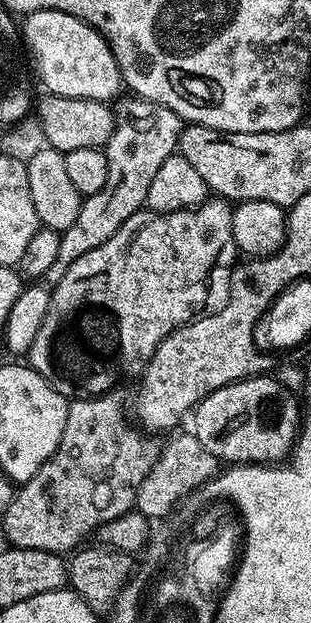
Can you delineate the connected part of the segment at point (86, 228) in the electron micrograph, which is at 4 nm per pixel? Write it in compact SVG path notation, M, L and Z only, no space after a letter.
M141 98L129 99L117 101L114 132L104 146L108 158L108 182L104 182L104 190L83 199L76 222L72 222L72 226L62 233L60 254L56 254L52 270L48 270L44 277L47 285L58 284L76 258L108 242L108 238L112 238L112 234L116 234L116 230L120 230L120 226L124 226L132 214L143 211L148 186L152 186L156 170L164 166L164 158L175 155L184 121L168 110L168 106Z

